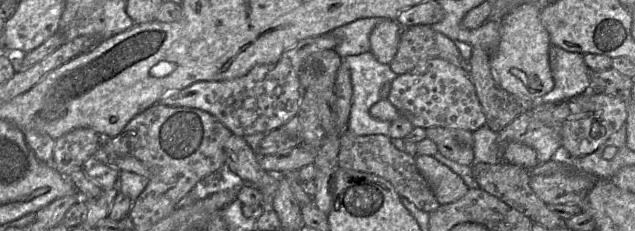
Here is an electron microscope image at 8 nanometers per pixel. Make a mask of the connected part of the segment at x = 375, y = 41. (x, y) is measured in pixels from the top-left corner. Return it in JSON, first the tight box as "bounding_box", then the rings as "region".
{"bounding_box":[370,19,402,64],"region":[[[384,19],[370,34],[370,51],[382,64],[393,60],[400,39],[402,28],[396,21]]]}

